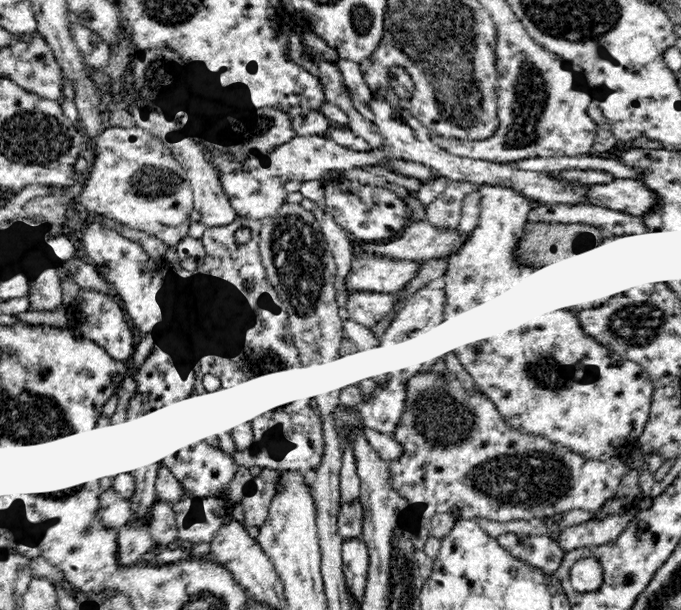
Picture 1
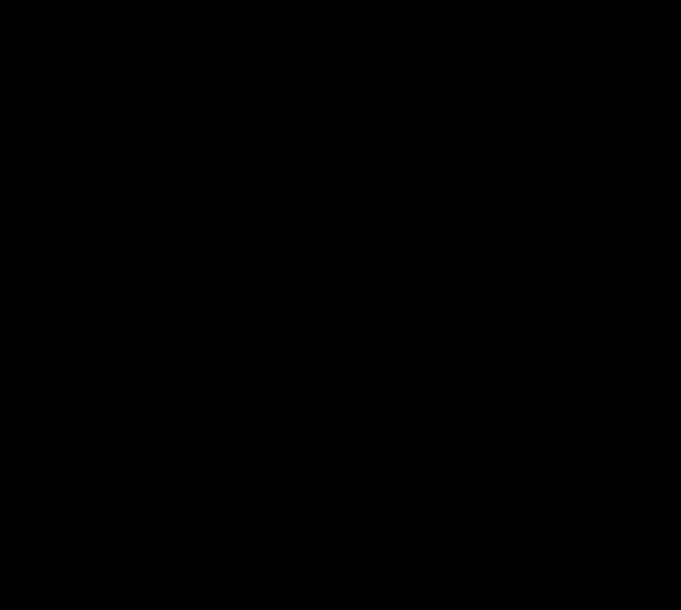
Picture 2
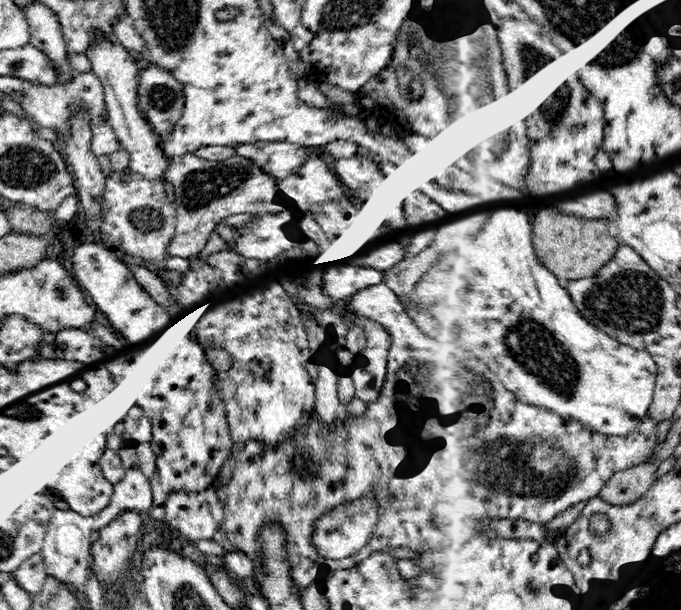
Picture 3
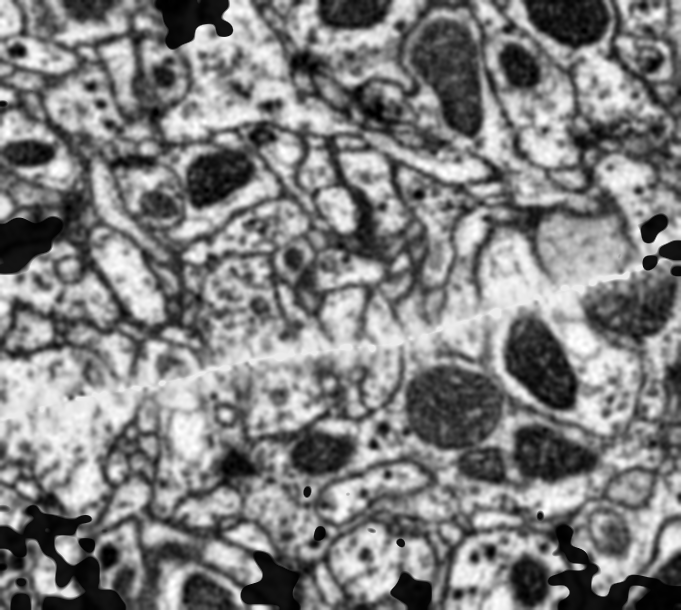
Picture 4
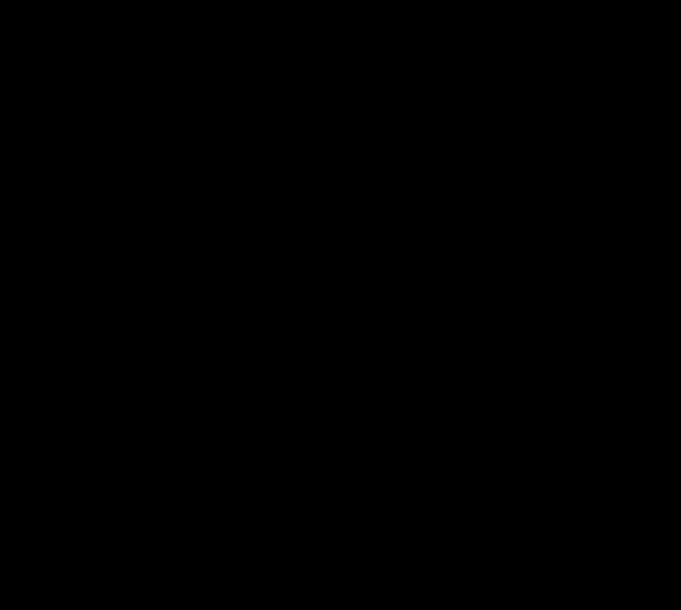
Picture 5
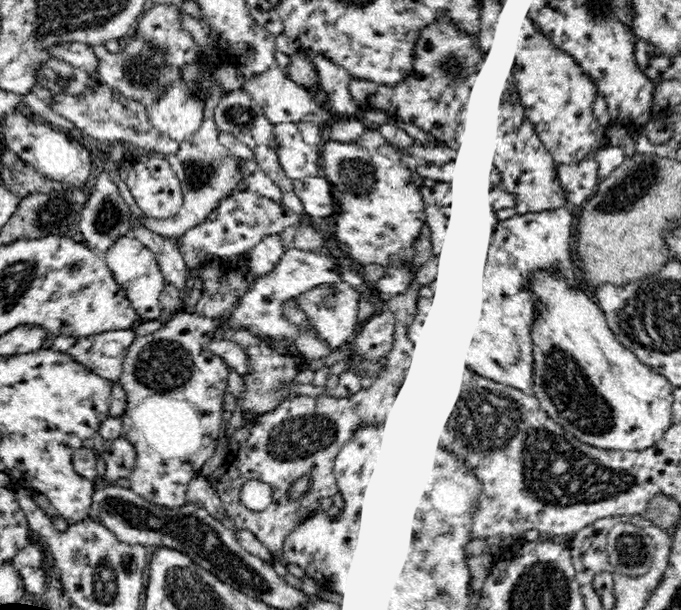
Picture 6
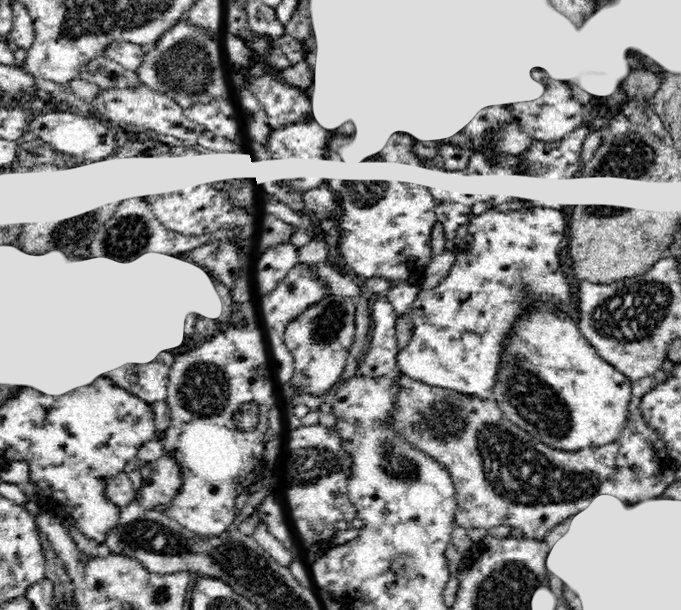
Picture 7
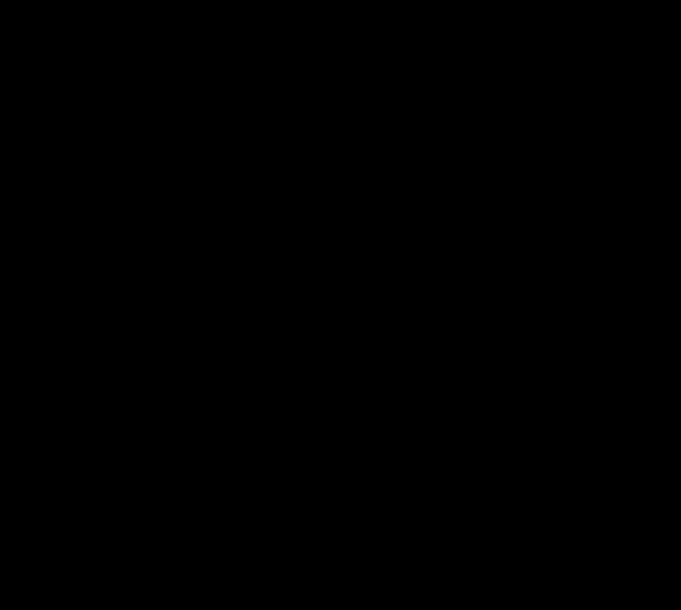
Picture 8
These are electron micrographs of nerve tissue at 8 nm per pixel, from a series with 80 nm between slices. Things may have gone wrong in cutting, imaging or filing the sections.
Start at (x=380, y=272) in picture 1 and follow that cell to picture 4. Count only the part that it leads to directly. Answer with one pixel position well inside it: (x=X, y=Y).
(x=342, y=313)

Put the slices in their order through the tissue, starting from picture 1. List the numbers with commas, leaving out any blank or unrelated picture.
1, 3, 4, 6, 7

